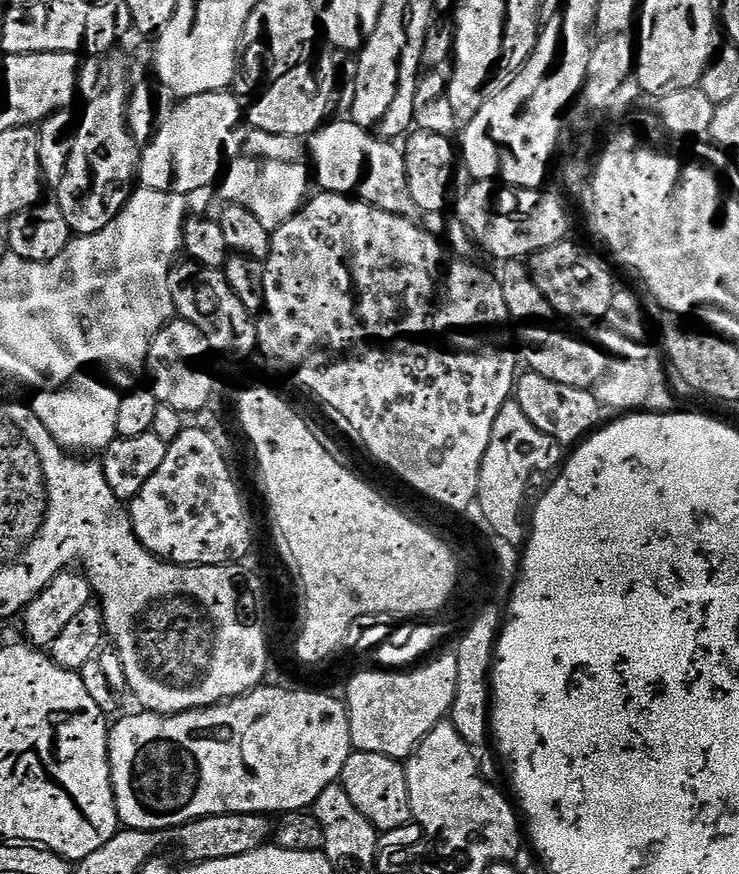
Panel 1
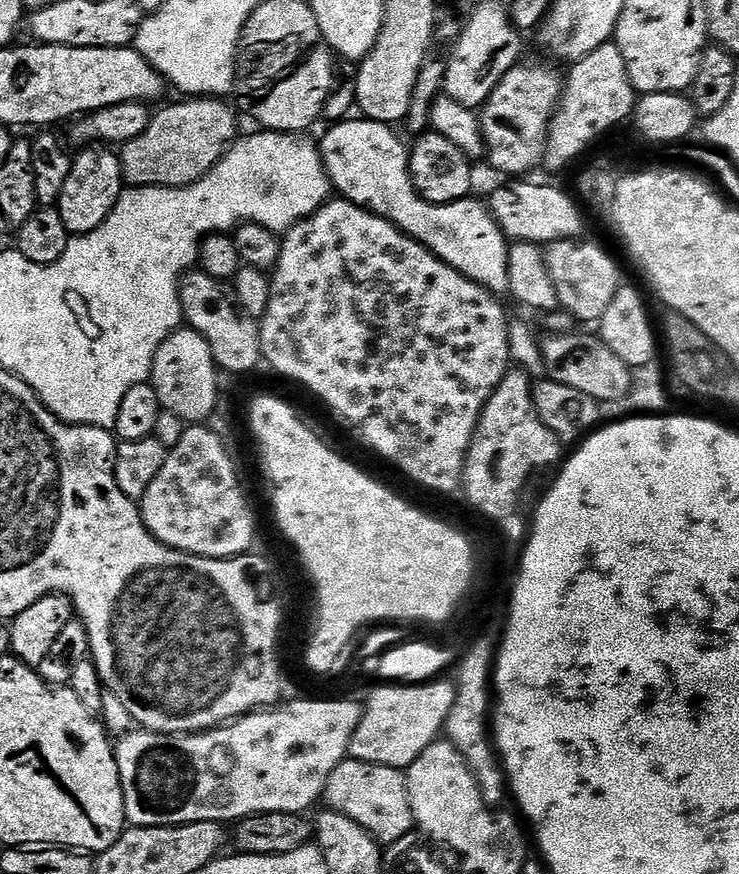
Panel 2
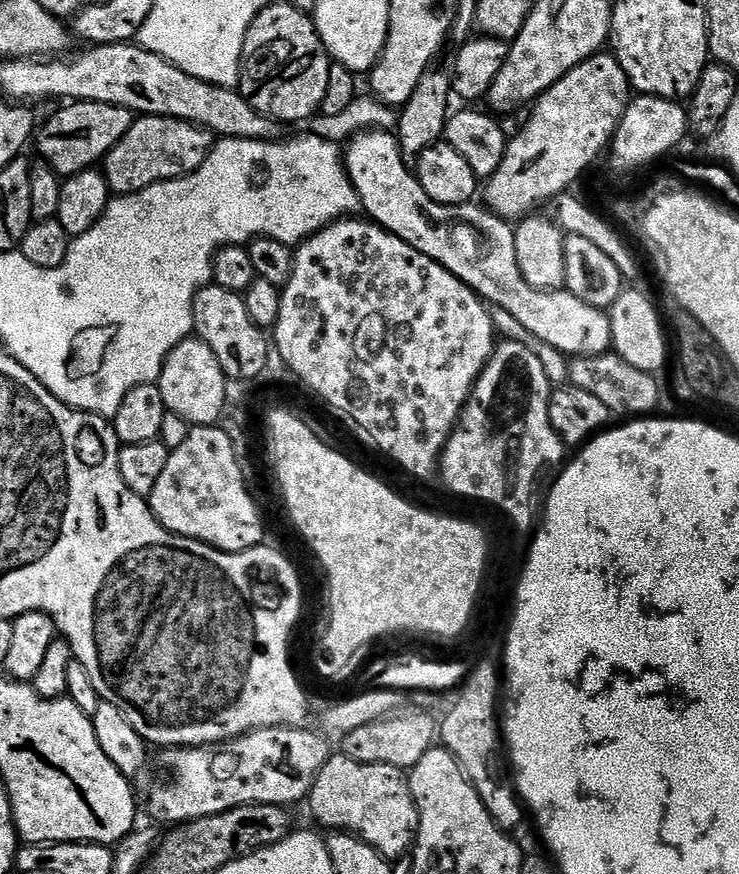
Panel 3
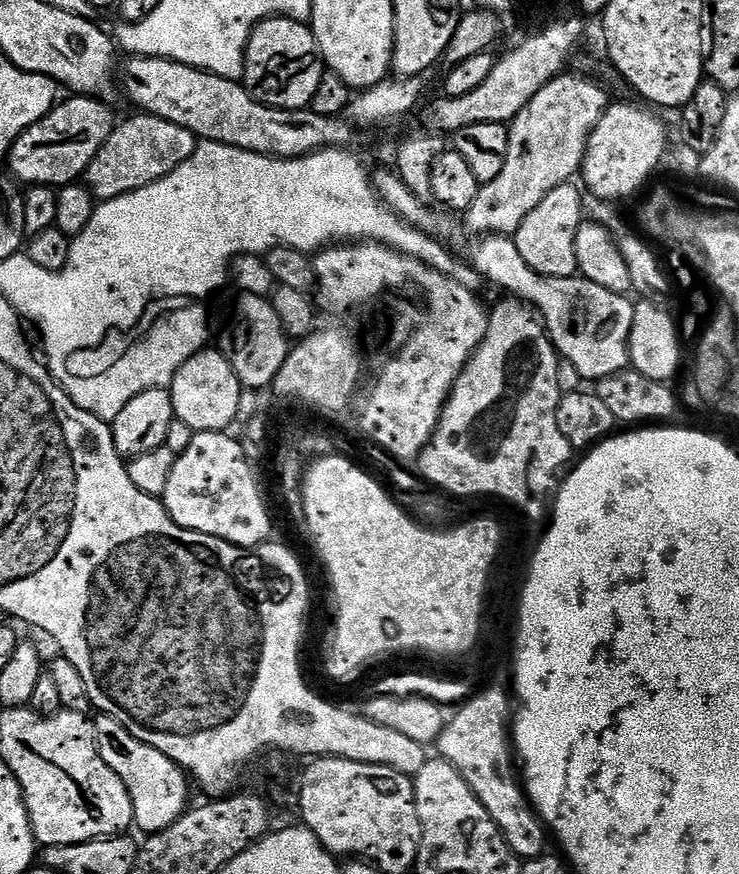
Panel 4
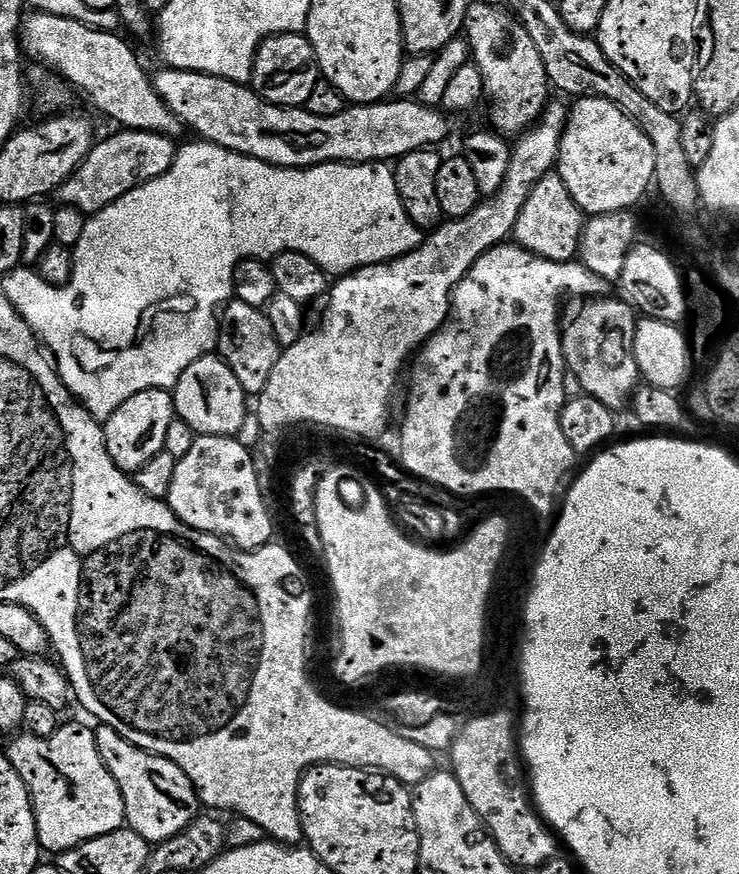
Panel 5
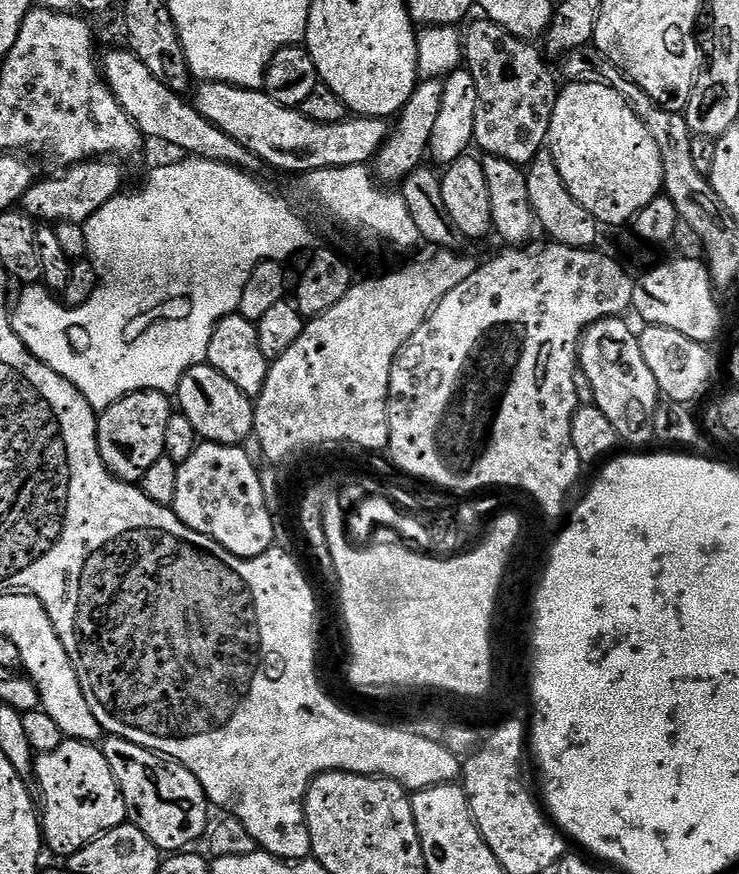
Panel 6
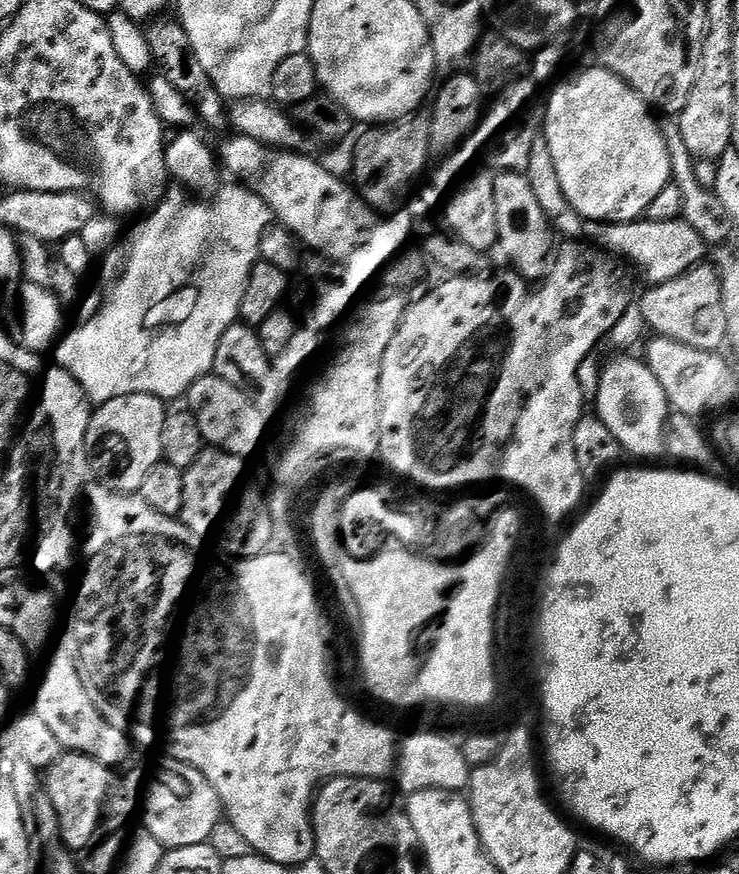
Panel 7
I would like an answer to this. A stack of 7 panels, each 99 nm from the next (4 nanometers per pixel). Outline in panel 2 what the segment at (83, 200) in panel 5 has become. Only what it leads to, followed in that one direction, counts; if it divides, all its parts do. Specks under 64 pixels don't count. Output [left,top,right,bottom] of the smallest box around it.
[118,98,238,188]

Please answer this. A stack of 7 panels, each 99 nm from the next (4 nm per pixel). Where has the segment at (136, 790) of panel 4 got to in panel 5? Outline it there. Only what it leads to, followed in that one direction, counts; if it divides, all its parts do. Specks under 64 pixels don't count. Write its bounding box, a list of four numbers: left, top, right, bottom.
[95,727,202,846]

